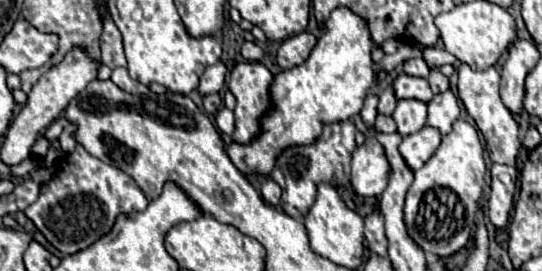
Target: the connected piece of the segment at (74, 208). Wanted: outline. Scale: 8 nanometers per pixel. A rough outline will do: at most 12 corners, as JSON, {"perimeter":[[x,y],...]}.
{"perimeter":[[82,145],[28,217],[72,255],[148,199]]}

